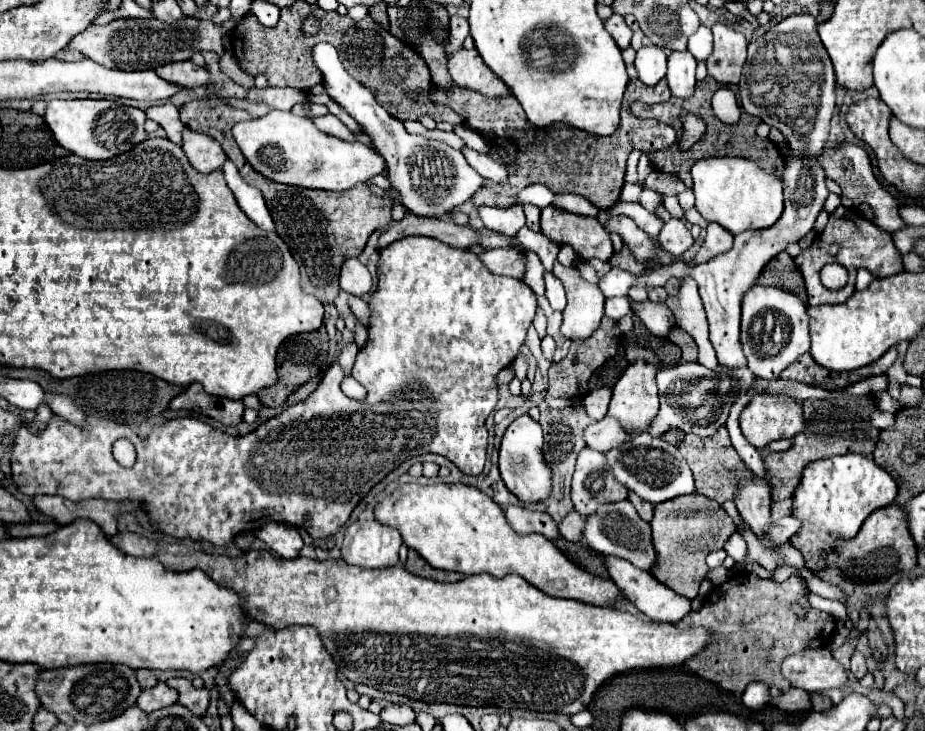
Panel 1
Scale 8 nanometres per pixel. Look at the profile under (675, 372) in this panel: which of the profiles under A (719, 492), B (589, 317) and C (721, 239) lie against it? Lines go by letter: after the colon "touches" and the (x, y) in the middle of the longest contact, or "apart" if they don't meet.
A: touches (704, 437)
B: apart
C: apart

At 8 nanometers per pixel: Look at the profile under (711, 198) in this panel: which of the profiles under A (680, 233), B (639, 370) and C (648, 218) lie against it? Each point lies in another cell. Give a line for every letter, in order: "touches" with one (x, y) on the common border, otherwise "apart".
A: apart
B: apart
C: apart

